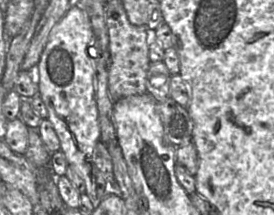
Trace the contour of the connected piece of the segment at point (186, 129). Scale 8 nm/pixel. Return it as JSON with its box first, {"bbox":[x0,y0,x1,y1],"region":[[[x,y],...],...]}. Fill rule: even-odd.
{"bbox":[156,97,193,149],"region":[[[171,97],[156,103],[166,142],[175,149],[193,143],[193,121],[187,108]]]}

